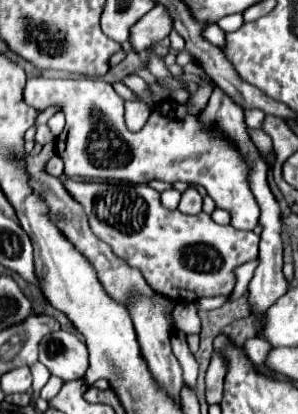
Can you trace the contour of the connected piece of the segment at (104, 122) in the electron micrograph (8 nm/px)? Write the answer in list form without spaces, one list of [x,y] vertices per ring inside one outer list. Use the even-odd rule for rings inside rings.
[[[29,79],[23,89],[23,101],[37,111],[59,107],[67,117],[65,133],[59,141],[59,157],[65,161],[67,177],[81,179],[119,179],[131,183],[149,183],[153,179],[175,183],[199,183],[207,189],[217,207],[231,213],[231,225],[237,229],[253,229],[259,219],[259,207],[247,185],[247,163],[243,155],[225,139],[211,135],[197,121],[211,85],[205,83],[195,93],[195,107],[177,105],[173,101],[159,103],[147,125],[133,133],[125,125],[125,101],[111,83],[101,79]]]

